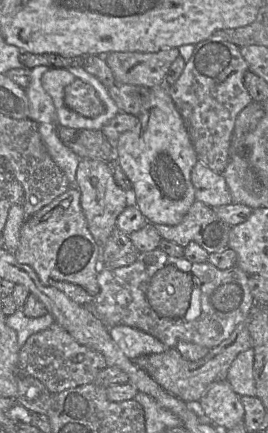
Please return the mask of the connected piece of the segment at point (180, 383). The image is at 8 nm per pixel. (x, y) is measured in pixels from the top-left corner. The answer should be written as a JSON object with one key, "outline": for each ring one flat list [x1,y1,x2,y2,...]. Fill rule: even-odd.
{"outline":[[244,321,237,325,227,339,209,349,208,353,198,361,184,359,175,348,157,354,143,355,132,361,163,390,189,405,197,406,202,395,212,383,225,379,228,369,237,355,250,348,252,348,252,340,247,321]]}

